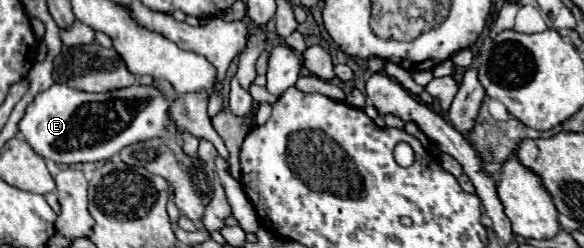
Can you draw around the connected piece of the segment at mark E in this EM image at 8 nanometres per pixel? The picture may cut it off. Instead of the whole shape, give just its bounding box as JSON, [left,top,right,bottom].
[19,82,177,164]

